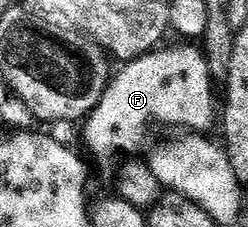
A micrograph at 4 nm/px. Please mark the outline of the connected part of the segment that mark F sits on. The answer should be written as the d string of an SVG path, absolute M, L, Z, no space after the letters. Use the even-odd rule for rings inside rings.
M177 41L174 47L162 45L137 59L128 60L121 72L114 74L105 86L99 105L84 120L85 143L98 155L105 159L108 155L125 155L121 157L137 157L142 153L145 142L149 139L149 130L162 123L165 127L186 127L189 133L205 133L208 127L218 122L219 95L213 92L215 80L209 62L205 59L204 50L189 41Z

